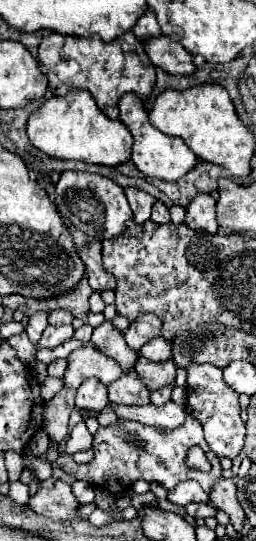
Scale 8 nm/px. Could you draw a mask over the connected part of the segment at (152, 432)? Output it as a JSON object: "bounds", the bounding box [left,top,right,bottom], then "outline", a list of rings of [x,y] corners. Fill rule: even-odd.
{"bounds":[57,416,221,494],"outline":[[[187,416],[187,420],[175,428],[175,430],[163,430],[163,428],[153,428],[153,426],[143,426],[139,422],[127,422],[127,420],[119,420],[113,426],[107,428],[99,428],[99,432],[93,438],[93,452],[95,458],[89,464],[77,464],[77,462],[67,462],[67,456],[59,456],[57,458],[57,466],[77,478],[77,480],[85,480],[89,484],[101,486],[111,494],[121,494],[123,486],[131,486],[137,480],[145,480],[145,482],[157,482],[161,484],[167,492],[171,492],[171,488],[175,488],[179,482],[183,480],[197,480],[205,492],[211,490],[211,486],[215,482],[219,482],[221,478],[221,464],[219,458],[209,450],[205,438],[203,438],[203,428],[201,424],[193,418]],[[191,446],[199,446],[203,448],[205,456],[211,462],[211,470],[209,472],[199,472],[199,470],[191,470],[185,462],[187,452]]]}

